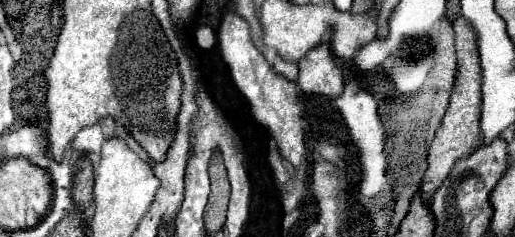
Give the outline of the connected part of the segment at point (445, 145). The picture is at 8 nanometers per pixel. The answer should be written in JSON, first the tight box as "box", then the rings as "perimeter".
{"box":[419,19,481,203],"perimeter":[[[457,19],[455,25],[455,47],[457,47],[457,81],[451,93],[449,109],[441,121],[441,127],[435,133],[435,139],[429,147],[429,167],[425,171],[425,177],[419,185],[421,199],[429,203],[433,199],[433,193],[439,189],[439,185],[445,181],[445,177],[451,173],[453,165],[471,155],[477,147],[481,147],[481,135],[477,135],[477,115],[481,115],[481,103],[477,103],[477,95],[481,95],[481,71],[477,71],[477,47],[473,47],[473,31],[465,27],[465,19]]]}

